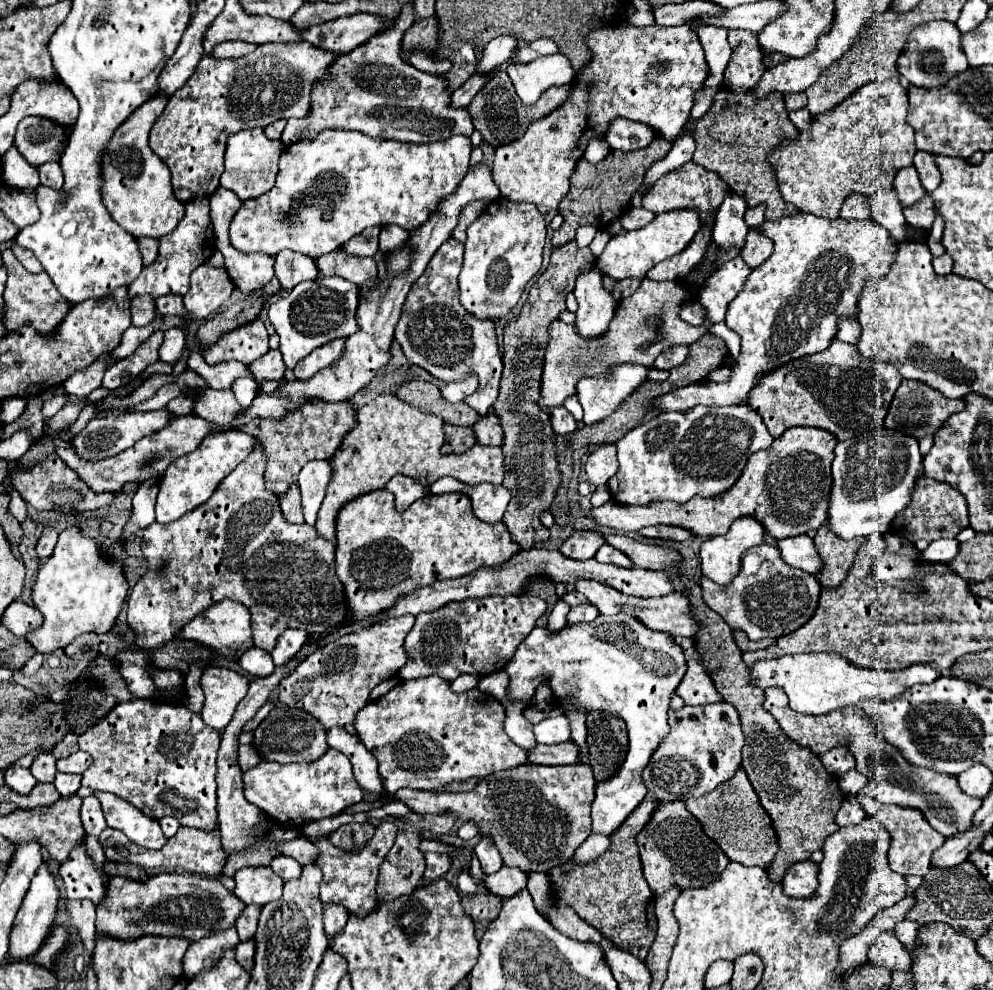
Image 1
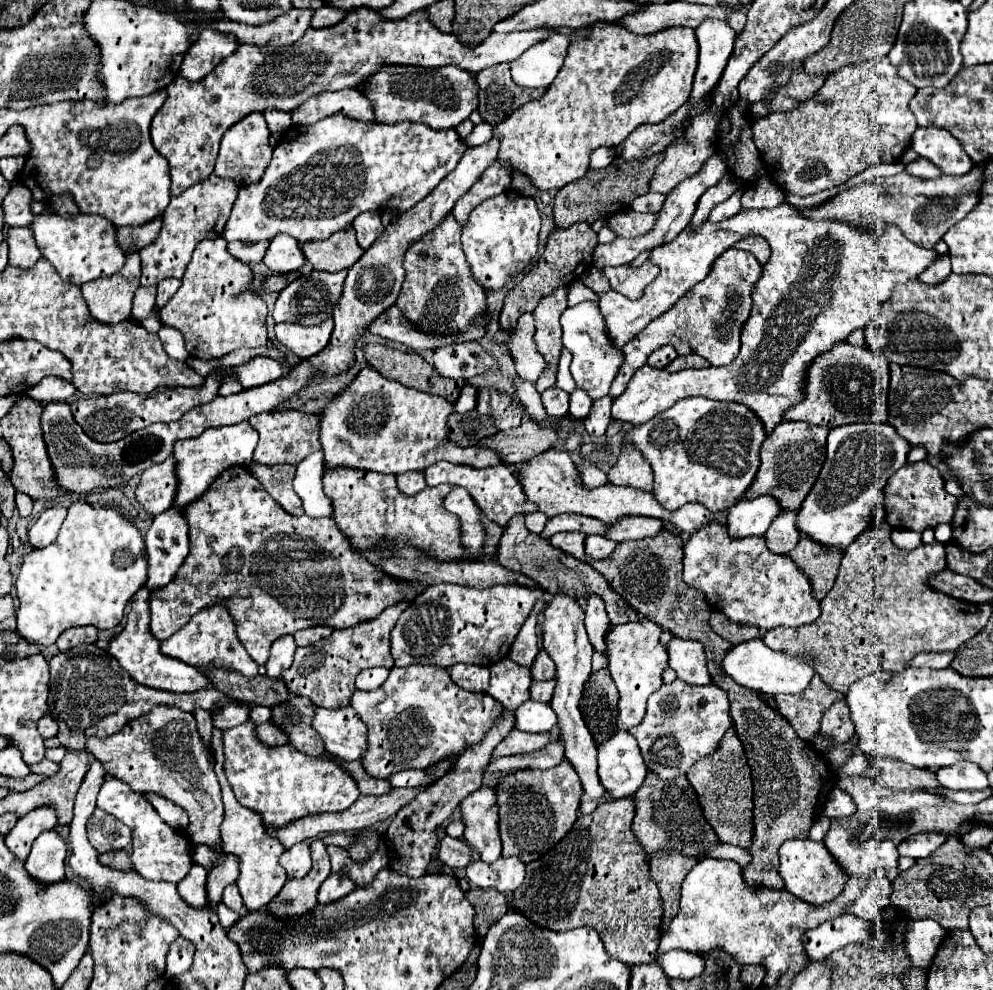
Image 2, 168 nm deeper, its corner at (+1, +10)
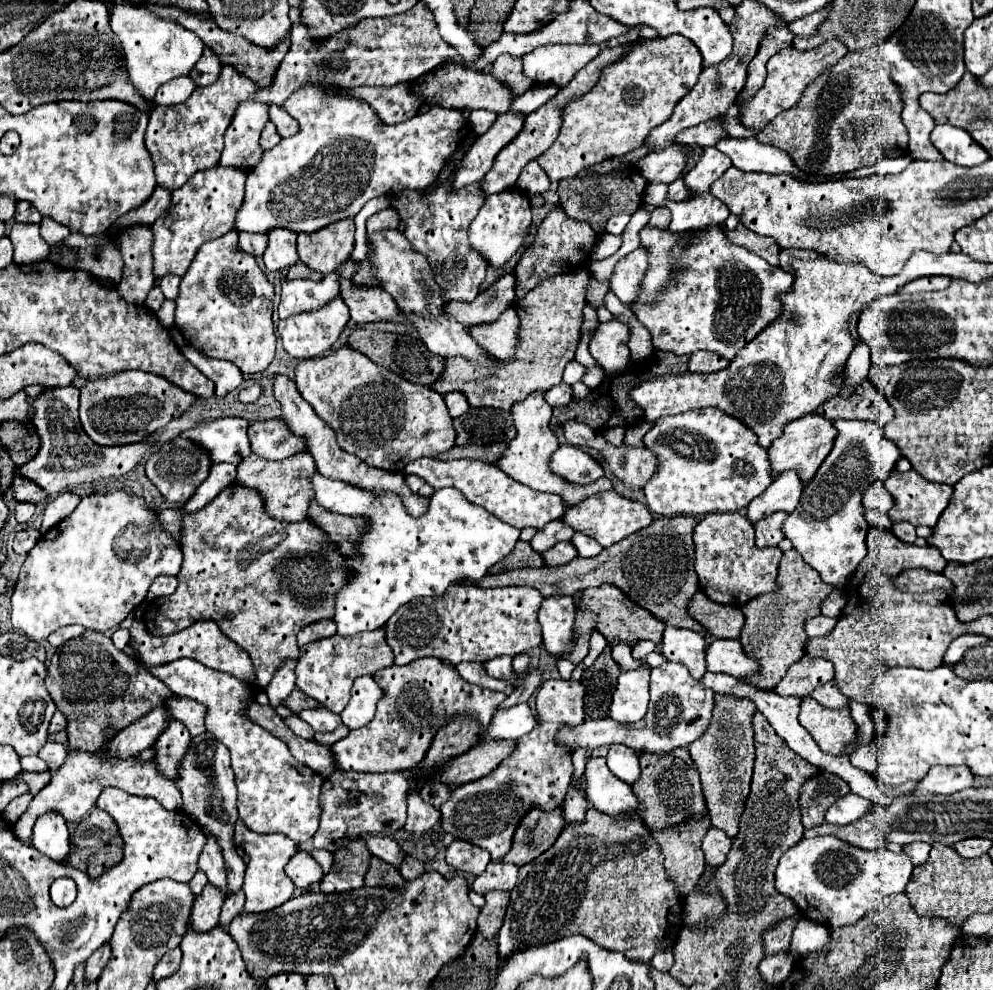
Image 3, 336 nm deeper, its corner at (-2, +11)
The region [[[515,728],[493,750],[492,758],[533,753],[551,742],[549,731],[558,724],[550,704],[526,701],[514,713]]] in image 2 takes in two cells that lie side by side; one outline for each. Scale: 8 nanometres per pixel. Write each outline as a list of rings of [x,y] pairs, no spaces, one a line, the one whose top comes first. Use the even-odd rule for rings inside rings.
[[[526,701],[514,713],[515,728],[526,733],[549,732],[558,724],[558,717],[550,704]]]
[[[512,729],[503,741],[493,750],[492,758],[512,756],[525,753],[533,753],[545,747],[551,742],[549,732],[545,733],[526,733],[526,731]]]

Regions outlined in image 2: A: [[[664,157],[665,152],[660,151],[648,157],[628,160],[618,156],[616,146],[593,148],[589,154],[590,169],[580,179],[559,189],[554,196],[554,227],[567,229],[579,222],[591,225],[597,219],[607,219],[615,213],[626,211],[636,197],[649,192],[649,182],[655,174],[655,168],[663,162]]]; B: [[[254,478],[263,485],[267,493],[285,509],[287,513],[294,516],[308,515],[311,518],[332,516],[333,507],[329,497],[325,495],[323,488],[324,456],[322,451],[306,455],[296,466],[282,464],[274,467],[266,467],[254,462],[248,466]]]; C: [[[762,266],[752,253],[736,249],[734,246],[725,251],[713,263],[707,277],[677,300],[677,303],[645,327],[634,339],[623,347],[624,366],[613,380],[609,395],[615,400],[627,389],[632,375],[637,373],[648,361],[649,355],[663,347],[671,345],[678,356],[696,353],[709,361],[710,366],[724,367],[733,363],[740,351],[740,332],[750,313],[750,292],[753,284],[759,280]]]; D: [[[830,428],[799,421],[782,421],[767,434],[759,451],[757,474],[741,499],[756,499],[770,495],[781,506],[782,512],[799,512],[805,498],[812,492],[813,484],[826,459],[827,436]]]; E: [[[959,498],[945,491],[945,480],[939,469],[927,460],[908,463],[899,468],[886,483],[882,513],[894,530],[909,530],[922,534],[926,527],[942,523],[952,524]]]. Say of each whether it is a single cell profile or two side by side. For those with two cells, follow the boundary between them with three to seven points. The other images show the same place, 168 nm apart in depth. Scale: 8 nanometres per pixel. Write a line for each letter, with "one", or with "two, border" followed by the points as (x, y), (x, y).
A: two, border (617, 156), (604, 167), (590, 168)
B: two, border (296, 466), (292, 480), (292, 489), (298, 496), (304, 513)
C: one
D: one
E: one

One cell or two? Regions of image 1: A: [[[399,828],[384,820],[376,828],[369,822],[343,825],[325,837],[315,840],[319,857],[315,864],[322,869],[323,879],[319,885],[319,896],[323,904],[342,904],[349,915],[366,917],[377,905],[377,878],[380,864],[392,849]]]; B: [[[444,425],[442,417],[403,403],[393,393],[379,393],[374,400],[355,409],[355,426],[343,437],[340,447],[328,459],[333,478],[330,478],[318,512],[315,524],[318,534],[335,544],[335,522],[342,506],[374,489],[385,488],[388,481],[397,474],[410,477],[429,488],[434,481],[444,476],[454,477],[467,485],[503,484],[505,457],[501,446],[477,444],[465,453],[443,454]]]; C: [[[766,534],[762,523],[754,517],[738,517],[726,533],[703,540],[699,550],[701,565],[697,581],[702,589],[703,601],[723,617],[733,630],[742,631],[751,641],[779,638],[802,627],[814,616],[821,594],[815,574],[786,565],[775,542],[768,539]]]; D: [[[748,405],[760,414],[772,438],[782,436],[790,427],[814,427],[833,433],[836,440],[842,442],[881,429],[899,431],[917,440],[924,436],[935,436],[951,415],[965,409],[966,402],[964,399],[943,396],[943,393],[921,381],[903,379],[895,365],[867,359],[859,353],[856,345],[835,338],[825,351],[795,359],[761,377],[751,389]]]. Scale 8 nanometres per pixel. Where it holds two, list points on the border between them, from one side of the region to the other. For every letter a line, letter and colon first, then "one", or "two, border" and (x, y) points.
A: two, border (375, 828), (366, 844), (360, 849), (339, 848), (327, 839)
B: one
C: two, border (766, 537), (740, 557), (737, 574), (728, 584), (718, 584), (700, 575)
D: two, border (902, 378), (890, 401), (884, 420), (885, 428)

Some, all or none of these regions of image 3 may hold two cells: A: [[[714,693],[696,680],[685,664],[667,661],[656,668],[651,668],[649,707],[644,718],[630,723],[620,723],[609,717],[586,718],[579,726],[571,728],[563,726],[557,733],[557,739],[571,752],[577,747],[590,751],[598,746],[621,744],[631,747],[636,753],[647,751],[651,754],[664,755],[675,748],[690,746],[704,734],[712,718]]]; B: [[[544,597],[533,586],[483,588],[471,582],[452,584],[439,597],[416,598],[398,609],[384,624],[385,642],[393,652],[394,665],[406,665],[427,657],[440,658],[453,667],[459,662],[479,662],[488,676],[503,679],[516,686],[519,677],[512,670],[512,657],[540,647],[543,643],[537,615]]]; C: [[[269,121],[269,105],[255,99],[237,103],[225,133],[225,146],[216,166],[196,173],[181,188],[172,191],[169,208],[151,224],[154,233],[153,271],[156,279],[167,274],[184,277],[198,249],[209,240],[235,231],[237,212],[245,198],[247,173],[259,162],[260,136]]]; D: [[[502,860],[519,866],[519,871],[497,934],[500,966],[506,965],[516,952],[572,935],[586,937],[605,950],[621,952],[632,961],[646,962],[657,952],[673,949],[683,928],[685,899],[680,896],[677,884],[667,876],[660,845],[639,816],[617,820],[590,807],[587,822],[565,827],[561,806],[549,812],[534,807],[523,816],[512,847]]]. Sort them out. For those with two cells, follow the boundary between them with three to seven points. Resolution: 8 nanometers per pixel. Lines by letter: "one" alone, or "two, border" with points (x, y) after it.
A: one
B: two, border (511, 657), (496, 655), (489, 657), (481, 663)
C: two, border (218, 163), (234, 165), (243, 169), (246, 173)
D: two, border (565, 827), (552, 845), (540, 855), (519, 867)

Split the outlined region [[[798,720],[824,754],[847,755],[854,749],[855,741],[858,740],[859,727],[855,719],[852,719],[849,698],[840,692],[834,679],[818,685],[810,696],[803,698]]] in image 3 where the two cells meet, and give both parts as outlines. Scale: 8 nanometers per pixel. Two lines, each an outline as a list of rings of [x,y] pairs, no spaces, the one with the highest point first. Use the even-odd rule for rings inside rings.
[[[834,679],[823,685],[818,685],[810,697],[819,702],[821,706],[828,708],[837,709],[838,707],[849,706],[849,698],[840,692]]]
[[[807,696],[803,698],[798,720],[824,754],[847,755],[854,749],[855,741],[858,740],[859,727],[857,727],[855,719],[852,719],[849,706],[838,707],[837,709],[828,708],[821,706],[814,698]]]

